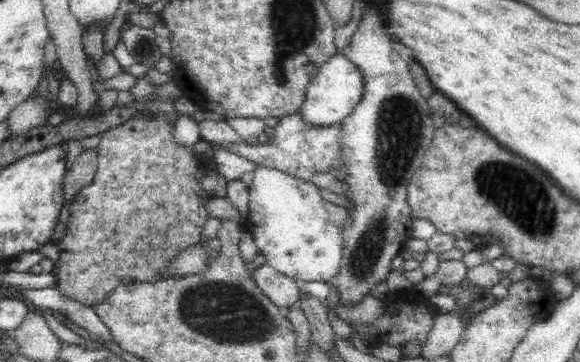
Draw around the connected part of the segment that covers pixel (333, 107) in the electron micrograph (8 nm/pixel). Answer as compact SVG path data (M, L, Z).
M335 53L326 59L318 74L307 86L306 100L299 113L302 118L316 126L330 126L343 121L362 100L365 89L365 78L362 71L343 54Z

